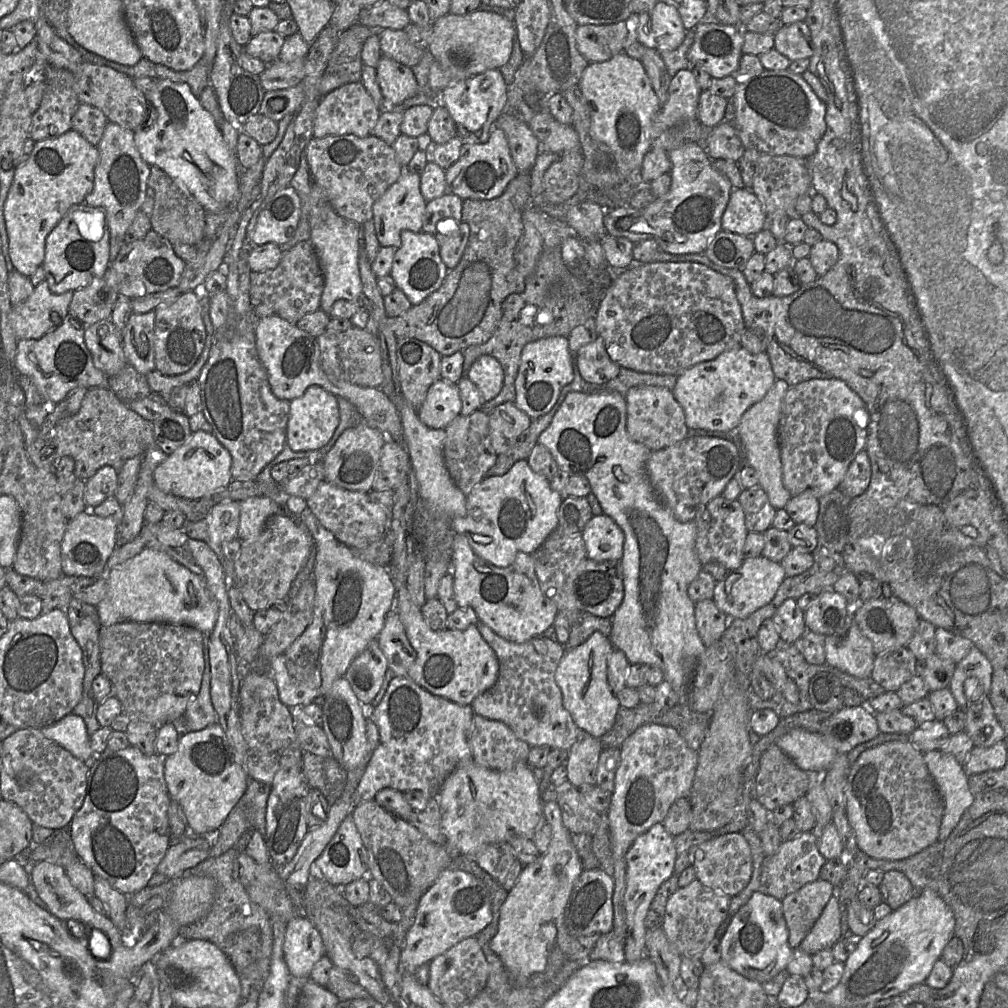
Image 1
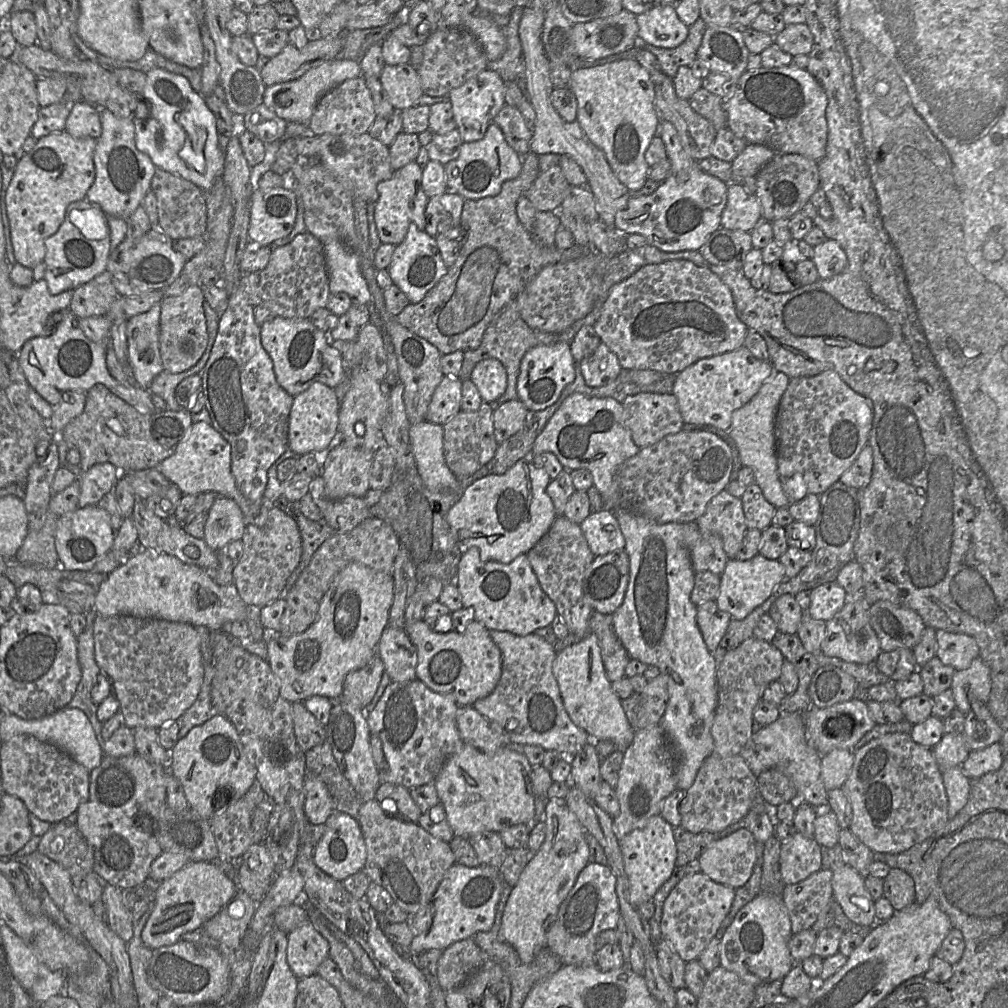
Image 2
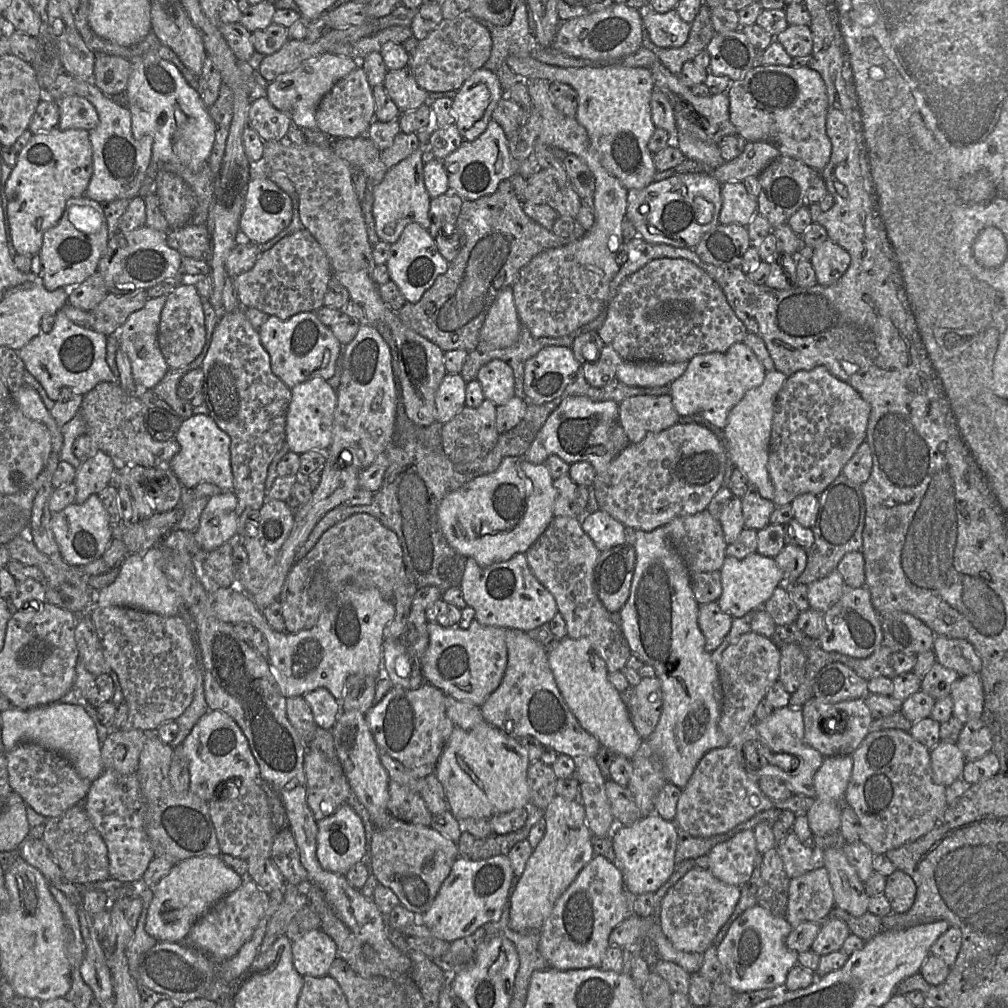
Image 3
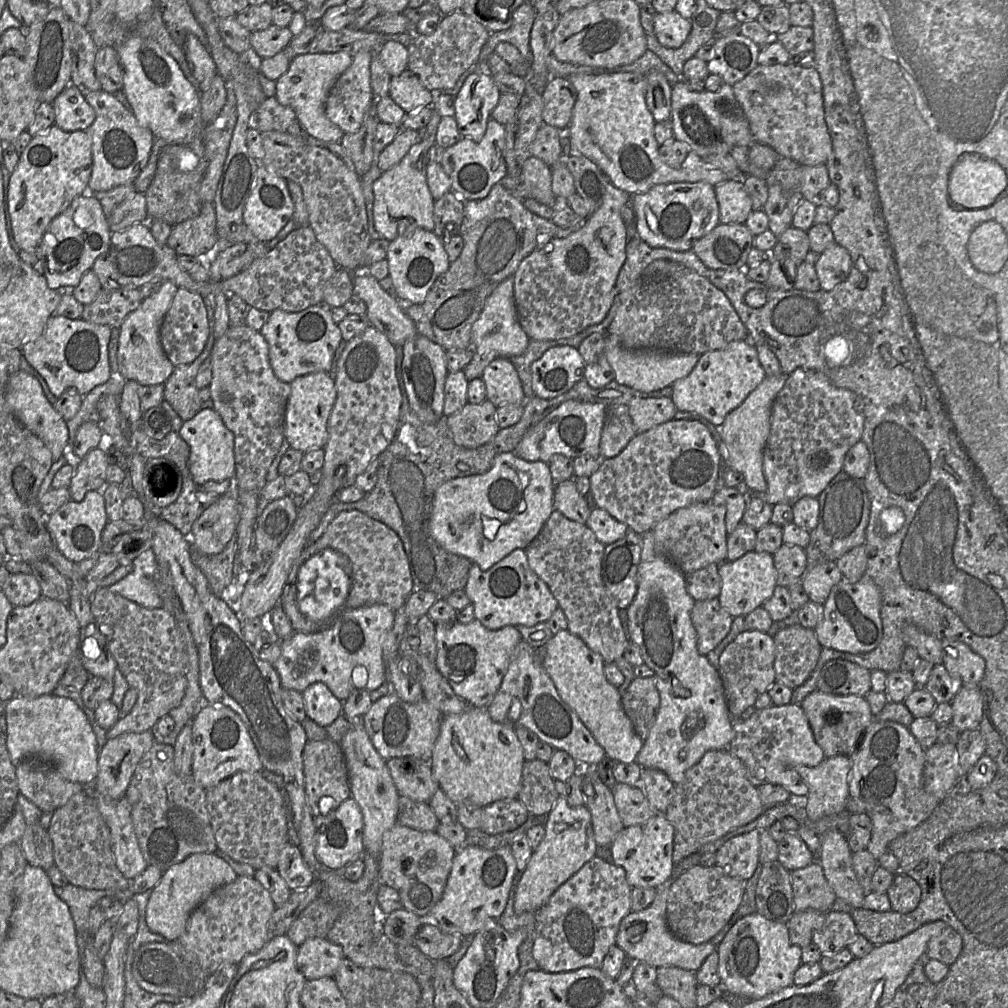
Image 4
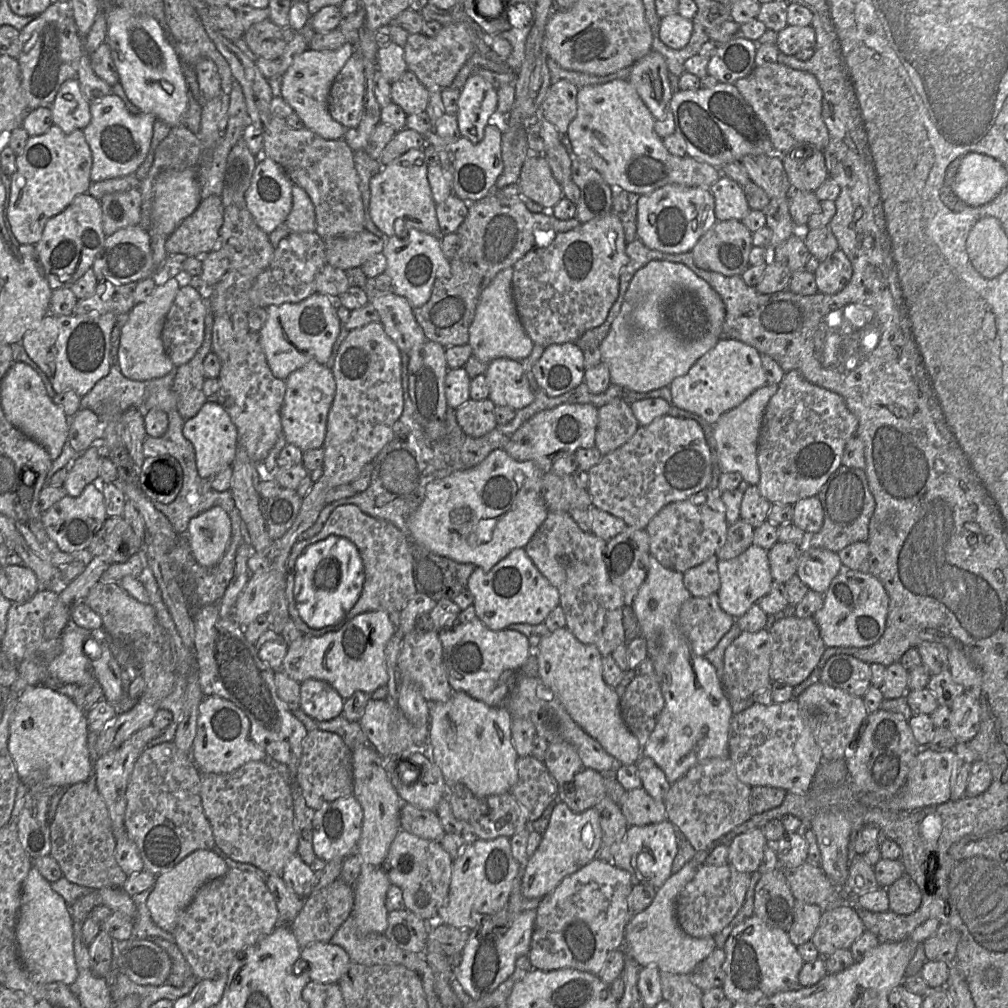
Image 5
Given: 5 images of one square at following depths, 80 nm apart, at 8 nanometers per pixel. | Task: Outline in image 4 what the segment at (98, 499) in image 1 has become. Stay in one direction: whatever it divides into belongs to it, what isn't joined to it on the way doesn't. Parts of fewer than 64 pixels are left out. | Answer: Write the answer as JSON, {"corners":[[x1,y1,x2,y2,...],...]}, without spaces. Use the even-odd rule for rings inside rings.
{"corners":[[97,447,81,458,68,486,73,501,80,502,91,490,102,491,107,483,110,456,105,447]]}

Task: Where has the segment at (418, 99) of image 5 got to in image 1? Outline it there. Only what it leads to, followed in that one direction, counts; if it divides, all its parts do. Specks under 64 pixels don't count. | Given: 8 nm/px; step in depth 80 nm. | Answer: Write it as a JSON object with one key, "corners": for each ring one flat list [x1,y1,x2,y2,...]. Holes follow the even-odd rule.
{"corners":[[382,55,376,71,386,107,396,107,419,92,413,69,392,58]]}

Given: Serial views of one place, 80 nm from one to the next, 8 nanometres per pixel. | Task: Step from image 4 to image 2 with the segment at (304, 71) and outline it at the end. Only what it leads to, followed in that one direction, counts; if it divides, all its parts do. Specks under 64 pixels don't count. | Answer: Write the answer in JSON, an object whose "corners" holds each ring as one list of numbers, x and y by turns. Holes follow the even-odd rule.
{"corners":[[334,58,309,69,301,77,283,83,267,86,263,103,278,117,287,122,309,126,310,119,320,98,342,82,362,75,360,61]]}

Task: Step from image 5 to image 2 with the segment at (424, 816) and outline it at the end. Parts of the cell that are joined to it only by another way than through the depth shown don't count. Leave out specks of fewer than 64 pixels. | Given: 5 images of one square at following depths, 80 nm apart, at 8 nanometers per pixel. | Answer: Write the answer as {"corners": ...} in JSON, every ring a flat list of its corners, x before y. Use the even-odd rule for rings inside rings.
{"corners":[[384,783,380,785,375,795,382,810,389,816,417,823,422,812,406,787]]}

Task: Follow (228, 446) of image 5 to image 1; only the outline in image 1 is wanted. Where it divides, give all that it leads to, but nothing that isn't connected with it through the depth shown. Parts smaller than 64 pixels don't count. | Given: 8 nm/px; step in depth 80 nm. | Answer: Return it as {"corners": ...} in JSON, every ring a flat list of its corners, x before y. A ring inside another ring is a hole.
{"corners":[[198,430,172,454,166,456,154,470,154,484,164,493,188,500,198,500,223,488,233,480,230,452,212,433],[254,496,240,501,240,520,237,539,255,541,264,529,267,519,281,511,281,506,266,496]]}

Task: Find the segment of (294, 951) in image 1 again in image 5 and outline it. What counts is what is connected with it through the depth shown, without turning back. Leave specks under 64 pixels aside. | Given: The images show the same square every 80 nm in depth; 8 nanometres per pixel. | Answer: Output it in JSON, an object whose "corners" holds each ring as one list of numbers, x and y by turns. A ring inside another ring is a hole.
{"corners":[[314,942,301,949,300,958,307,962,312,981,337,983,350,967,350,957,339,945]]}

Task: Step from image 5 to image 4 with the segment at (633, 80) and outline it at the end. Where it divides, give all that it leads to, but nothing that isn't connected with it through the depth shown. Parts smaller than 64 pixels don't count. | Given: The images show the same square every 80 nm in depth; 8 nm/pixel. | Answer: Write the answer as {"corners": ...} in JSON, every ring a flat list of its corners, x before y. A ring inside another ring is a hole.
{"corners":[[650,71,646,75,647,91,646,104,656,123,671,118,671,90,672,86,666,77,657,71]]}

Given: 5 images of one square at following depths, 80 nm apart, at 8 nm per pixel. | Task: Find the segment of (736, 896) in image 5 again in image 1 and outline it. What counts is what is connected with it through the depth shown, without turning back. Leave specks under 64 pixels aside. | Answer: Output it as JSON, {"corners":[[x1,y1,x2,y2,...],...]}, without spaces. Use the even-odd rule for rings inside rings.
{"corners":[[694,879,669,897,662,922,667,939,681,956,699,957,716,937,720,925,727,917,731,897,704,886]]}

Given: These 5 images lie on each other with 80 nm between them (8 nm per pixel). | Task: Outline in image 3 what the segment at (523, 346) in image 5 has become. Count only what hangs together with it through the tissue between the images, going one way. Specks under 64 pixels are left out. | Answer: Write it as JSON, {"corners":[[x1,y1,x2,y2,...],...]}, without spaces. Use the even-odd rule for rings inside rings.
{"corners":[[513,286,507,287,492,303,480,331,480,341,491,347,507,348,516,344,521,328]]}

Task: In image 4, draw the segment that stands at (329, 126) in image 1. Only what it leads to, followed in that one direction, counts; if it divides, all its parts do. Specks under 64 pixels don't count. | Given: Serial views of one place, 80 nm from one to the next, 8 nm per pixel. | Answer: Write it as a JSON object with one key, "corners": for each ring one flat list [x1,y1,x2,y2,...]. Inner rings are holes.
{"corners":[[359,51,353,56,349,68,336,80,330,89,326,102,325,113,328,119,336,124,344,133,357,132,368,110,376,103,370,82,370,65,374,52]]}

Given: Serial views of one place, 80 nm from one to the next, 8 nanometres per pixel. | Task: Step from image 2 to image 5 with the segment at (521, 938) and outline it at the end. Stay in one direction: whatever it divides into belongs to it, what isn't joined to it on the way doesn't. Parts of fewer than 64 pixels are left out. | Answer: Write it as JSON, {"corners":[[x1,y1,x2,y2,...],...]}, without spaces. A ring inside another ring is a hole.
{"corners":[[562,800,556,803,549,824,535,853,524,869,521,893,527,899,543,898,554,891,568,875,576,872,596,858,600,848,602,831,595,807,583,812,572,811]]}

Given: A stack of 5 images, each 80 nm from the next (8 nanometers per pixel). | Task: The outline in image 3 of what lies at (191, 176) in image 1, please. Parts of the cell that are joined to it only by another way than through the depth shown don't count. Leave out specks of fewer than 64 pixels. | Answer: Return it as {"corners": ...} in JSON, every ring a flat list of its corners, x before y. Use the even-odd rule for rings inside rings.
{"corners":[[146,53,130,60,132,69,125,90,125,106,132,117,132,134,135,139,149,135,153,138,152,161,165,163,191,163,207,161,215,139,215,125,196,89,190,87,177,67,156,53]]}

